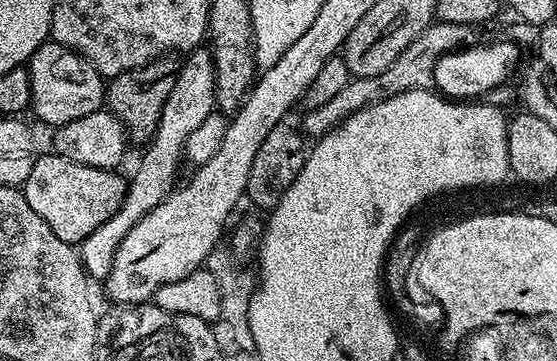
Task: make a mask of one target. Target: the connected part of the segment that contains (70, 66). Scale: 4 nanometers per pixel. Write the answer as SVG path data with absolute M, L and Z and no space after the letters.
M50 39L33 51L26 66L31 84L30 112L36 113L45 124L58 127L81 115L89 115L104 108L105 78L85 58Z

